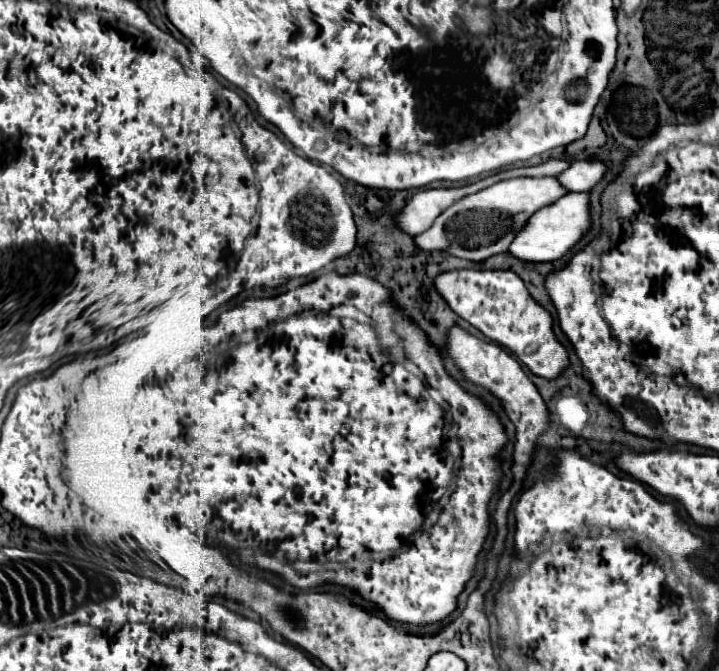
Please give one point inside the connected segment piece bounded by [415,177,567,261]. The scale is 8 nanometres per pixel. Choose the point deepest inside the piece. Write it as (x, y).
(483, 224)

